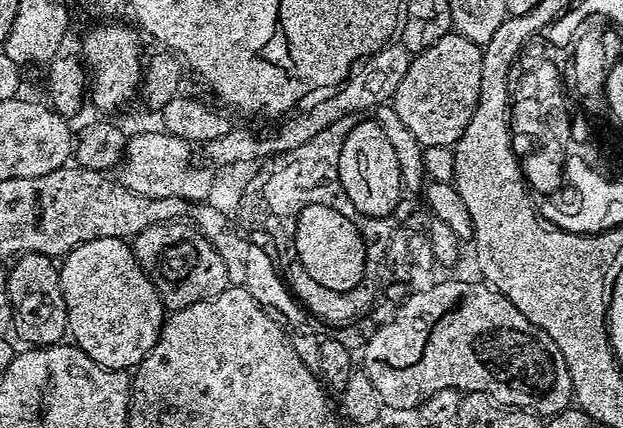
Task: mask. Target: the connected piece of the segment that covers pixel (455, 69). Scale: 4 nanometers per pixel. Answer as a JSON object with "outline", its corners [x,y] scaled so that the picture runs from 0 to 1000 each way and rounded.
{"outline":[[[726,72],[713,91],[700,91],[693,110],[660,131],[655,175],[642,185],[629,243],[644,285],[679,343],[727,343],[745,315],[770,231],[774,117],[775,107],[758,100],[758,91],[745,91],[745,82]]]}

